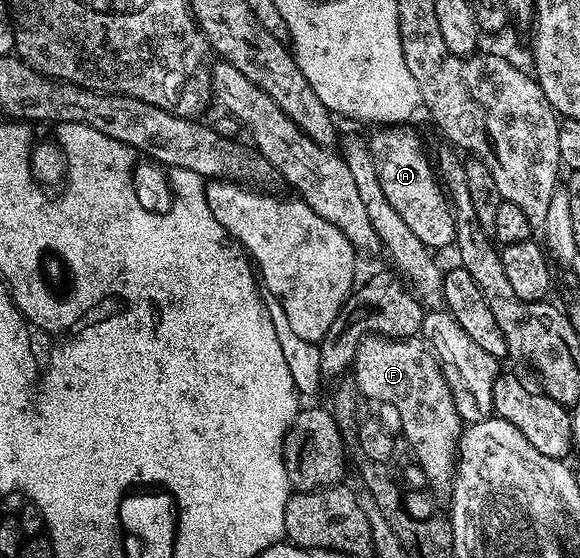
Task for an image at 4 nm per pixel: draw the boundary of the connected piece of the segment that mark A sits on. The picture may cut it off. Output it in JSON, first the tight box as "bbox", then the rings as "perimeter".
{"bbox":[369,127,455,251],"perimeter":[[[383,127],[369,137],[371,154],[375,156],[377,179],[381,179],[381,191],[389,199],[389,207],[405,219],[405,227],[421,239],[432,251],[450,246],[455,239],[455,215],[449,198],[437,176],[436,166],[427,158],[423,141],[411,127]]]}

